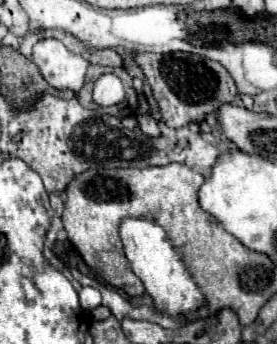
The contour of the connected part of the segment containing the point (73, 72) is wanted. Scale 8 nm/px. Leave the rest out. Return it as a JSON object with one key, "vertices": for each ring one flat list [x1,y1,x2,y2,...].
{"vertices":[[56,38,40,40,34,46,32,60,50,86,74,92,78,92,84,86,84,74,90,66,90,62,82,54,68,50]]}

